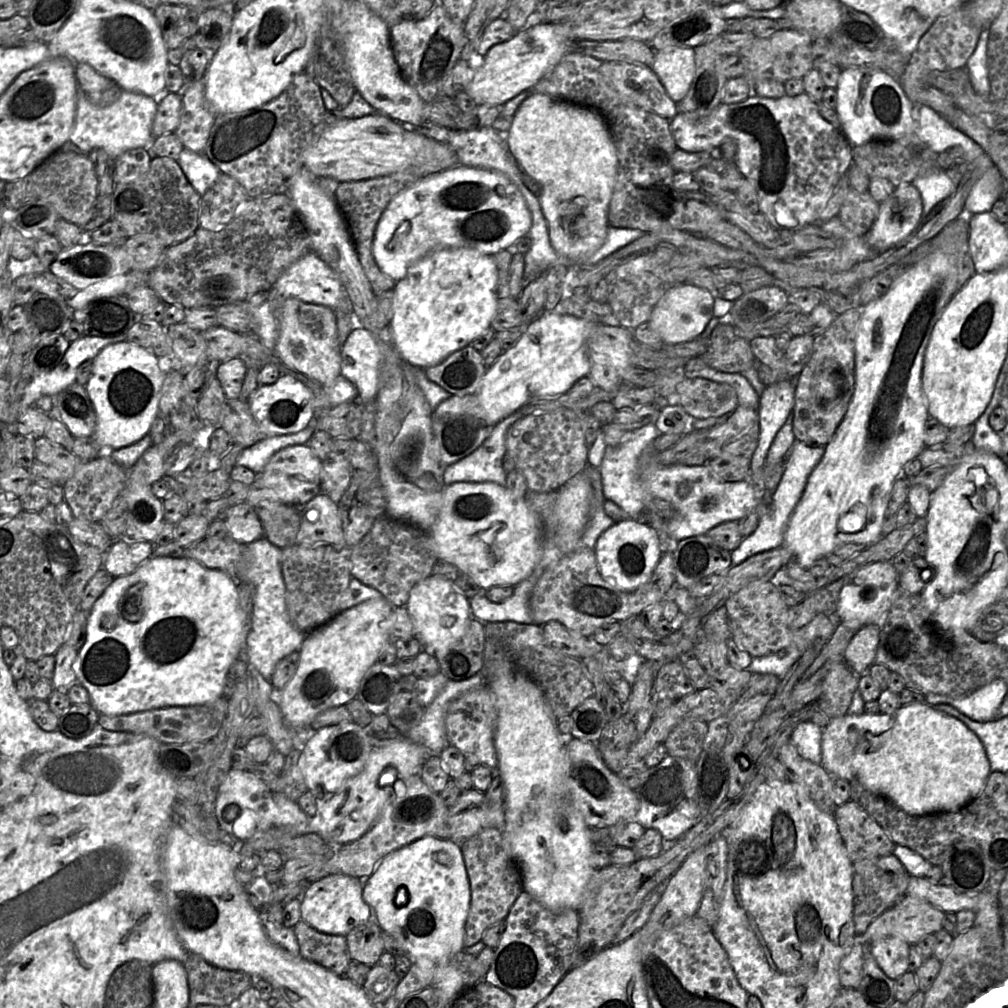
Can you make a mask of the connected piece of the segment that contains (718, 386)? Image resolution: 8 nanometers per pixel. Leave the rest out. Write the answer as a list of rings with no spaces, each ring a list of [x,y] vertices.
[[[686,377],[677,385],[675,401],[695,418],[719,417],[738,406],[736,391],[727,383]]]

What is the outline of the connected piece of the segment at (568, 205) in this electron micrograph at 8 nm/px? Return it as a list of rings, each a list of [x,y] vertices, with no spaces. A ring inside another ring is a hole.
[[[532,92],[518,107],[505,135],[508,149],[521,170],[539,185],[539,202],[547,221],[551,245],[570,263],[585,265],[585,260],[606,239],[609,203],[617,178],[617,149],[606,119],[590,107]]]

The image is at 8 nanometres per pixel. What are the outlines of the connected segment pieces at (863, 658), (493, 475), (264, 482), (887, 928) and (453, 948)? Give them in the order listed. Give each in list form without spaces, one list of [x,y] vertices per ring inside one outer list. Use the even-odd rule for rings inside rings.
[[[874,624],[863,626],[860,630],[852,630],[843,626],[845,631],[857,631],[844,652],[845,664],[856,674],[868,674],[873,664],[879,642],[879,627]]]
[[[516,411],[497,423],[483,443],[465,458],[444,469],[444,484],[456,482],[491,482],[506,485],[503,458],[507,452],[506,437],[509,428],[524,415]]]
[[[308,444],[292,445],[276,452],[257,476],[255,487],[273,491],[282,503],[302,506],[321,492],[322,461]]]
[[[905,896],[896,906],[873,921],[862,939],[868,946],[879,939],[897,937],[917,946],[944,928],[944,917],[945,912],[930,903]]]
[[[425,836],[417,839],[410,844],[391,852],[386,855],[381,862],[378,862],[363,888],[363,899],[375,910],[377,923],[381,930],[392,935],[400,943],[404,951],[407,953],[411,963],[414,964],[416,960],[420,958],[428,958],[433,962],[434,975],[431,986],[438,992],[438,996],[444,1002],[449,1004],[453,1004],[461,994],[470,988],[467,983],[467,974],[464,974],[455,962],[456,954],[464,951],[463,940],[465,934],[465,922],[469,911],[471,897],[469,879],[460,846],[461,845],[454,843],[450,839],[441,839],[436,836]]]

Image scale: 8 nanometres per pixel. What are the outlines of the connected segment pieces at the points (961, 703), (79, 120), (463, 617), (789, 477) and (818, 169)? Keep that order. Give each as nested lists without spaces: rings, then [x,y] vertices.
[[[1000,678],[962,698],[952,698],[936,693],[926,694],[925,703],[948,704],[974,721],[991,722],[996,719],[1006,695],[1007,684]]]
[[[79,91],[76,116],[67,141],[61,150],[89,154],[94,149],[103,149],[113,159],[127,150],[149,147],[154,137],[152,125],[156,115],[159,97],[150,97],[132,91],[122,91],[118,100],[108,106],[97,106]]]
[[[430,575],[410,591],[405,605],[415,628],[415,635],[423,645],[423,650],[436,658],[444,658],[452,646],[464,636],[472,619],[469,599],[444,577]]]
[[[798,440],[794,442],[784,462],[781,479],[774,491],[769,494],[765,513],[760,517],[757,528],[744,538],[736,549],[731,551],[732,566],[742,563],[757,553],[782,546],[788,521],[803,494],[809,475],[820,462],[824,453],[824,446],[810,447]]]
[[[752,93],[738,103],[720,103],[706,116],[679,112],[670,120],[670,127],[677,148],[686,152],[711,151],[725,140],[735,141],[737,149],[733,163],[753,184],[759,211],[777,229],[795,230],[816,223],[835,185],[853,163],[853,146],[842,130],[822,117],[818,103],[805,93],[781,98],[766,98]]]

